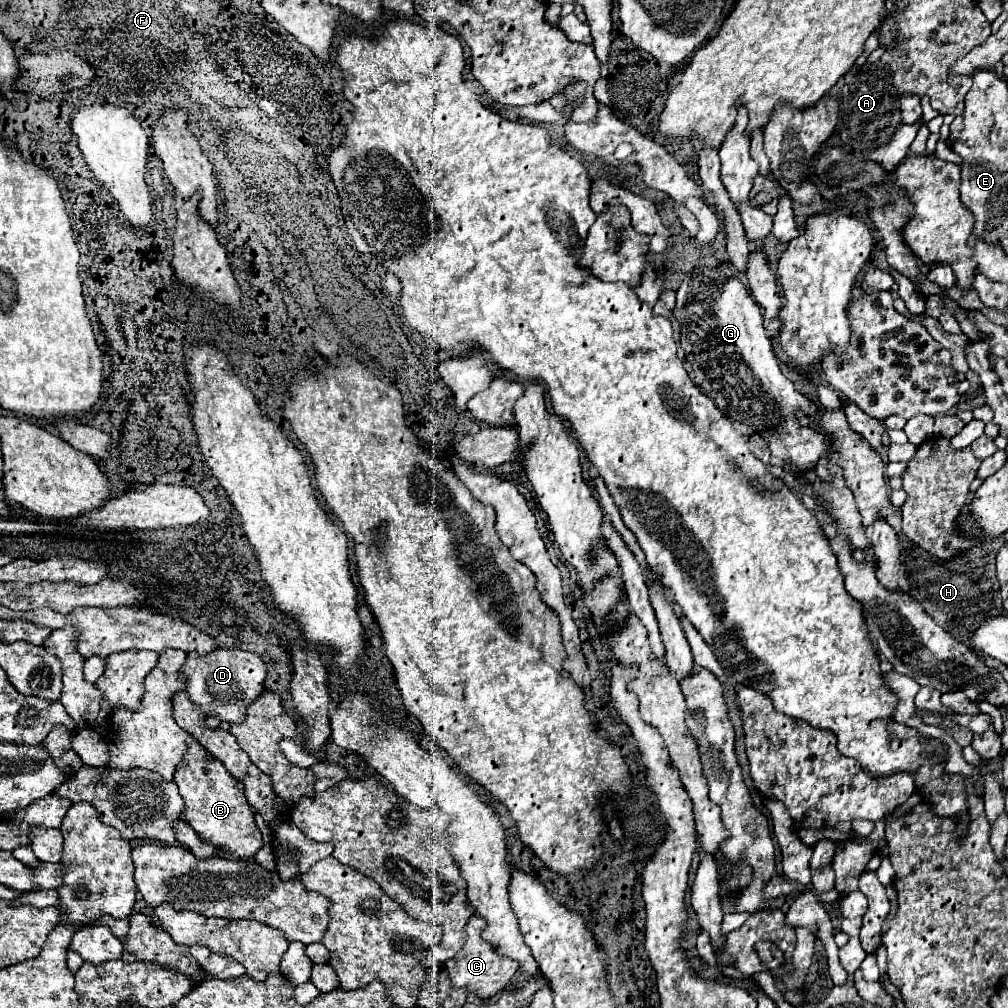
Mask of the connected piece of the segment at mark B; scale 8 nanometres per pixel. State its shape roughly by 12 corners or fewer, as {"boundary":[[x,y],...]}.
{"boundary":[[196,738],[174,782],[184,820],[222,854],[250,858],[262,834],[246,796]]}

